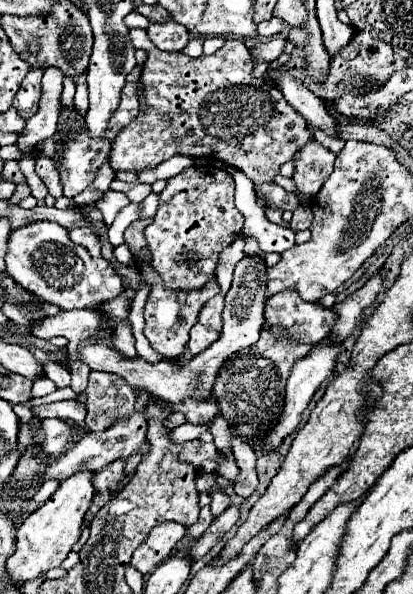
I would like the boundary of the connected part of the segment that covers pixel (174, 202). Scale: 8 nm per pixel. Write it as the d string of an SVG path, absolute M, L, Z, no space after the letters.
M189 167L167 181L165 191L159 195L155 221L145 229L153 257L151 265L163 277L167 289L201 289L215 275L219 253L237 239L243 227L243 215L233 203L233 191L233 177L217 167Z

